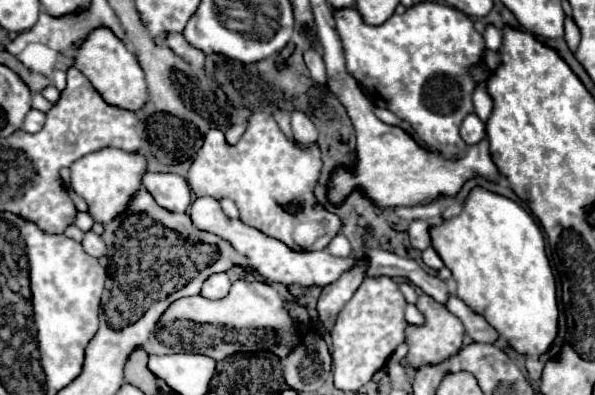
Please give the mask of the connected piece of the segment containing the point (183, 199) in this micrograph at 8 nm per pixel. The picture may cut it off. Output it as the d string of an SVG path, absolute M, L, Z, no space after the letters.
M147 172L143 178L143 186L155 198L155 202L169 212L187 212L191 206L189 184L179 174Z

